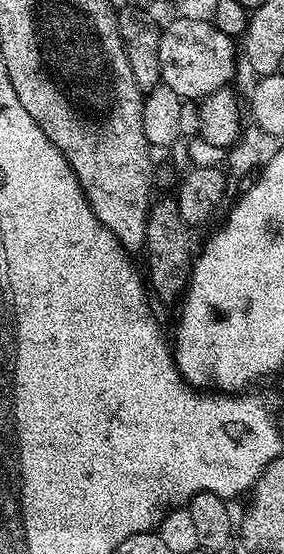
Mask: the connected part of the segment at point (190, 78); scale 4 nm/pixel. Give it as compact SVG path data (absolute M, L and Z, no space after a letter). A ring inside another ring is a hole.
M179 17L161 29L161 82L173 87L177 95L195 103L213 91L228 88L235 73L237 45L229 35L219 31L210 20Z

